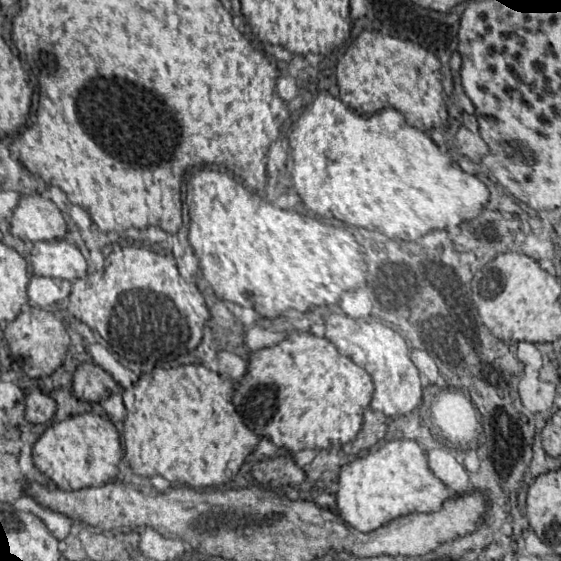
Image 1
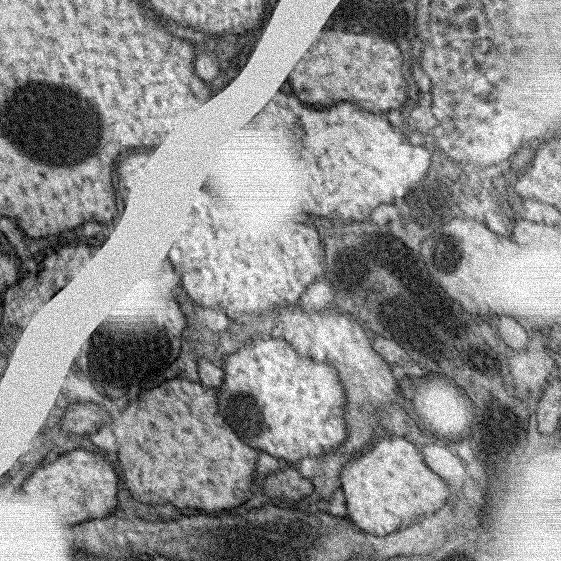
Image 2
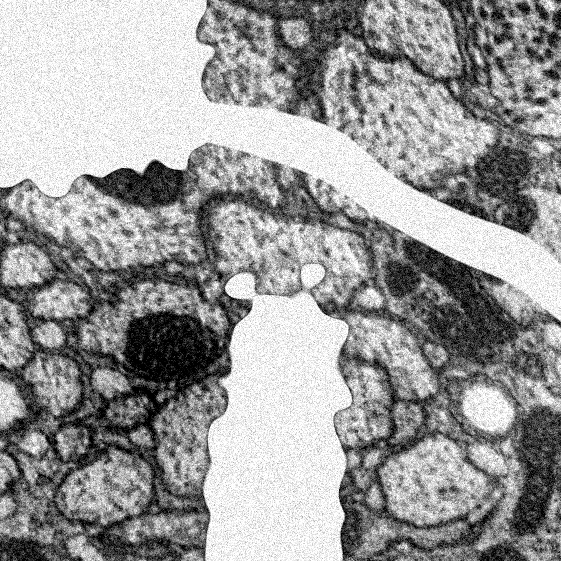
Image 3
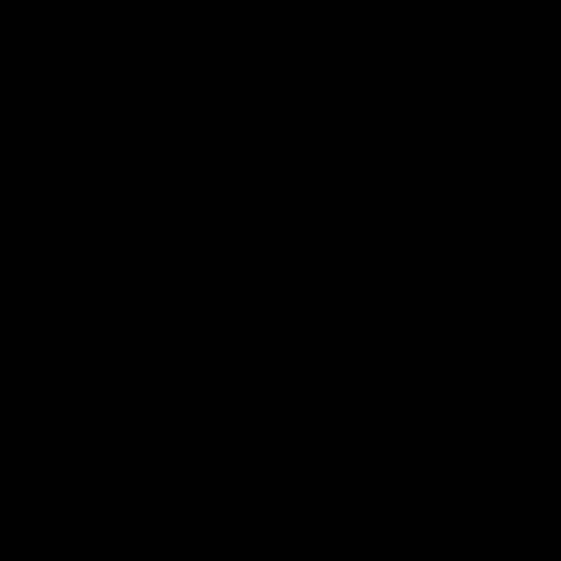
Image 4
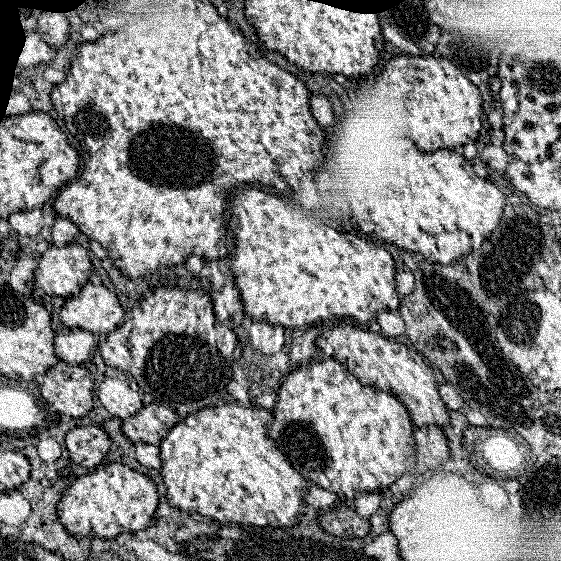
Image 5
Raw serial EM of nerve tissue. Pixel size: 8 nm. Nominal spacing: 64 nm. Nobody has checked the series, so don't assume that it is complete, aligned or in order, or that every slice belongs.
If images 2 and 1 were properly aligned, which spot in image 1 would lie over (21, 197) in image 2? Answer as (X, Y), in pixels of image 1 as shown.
(94, 187)

